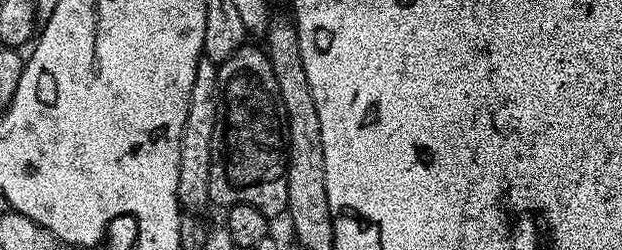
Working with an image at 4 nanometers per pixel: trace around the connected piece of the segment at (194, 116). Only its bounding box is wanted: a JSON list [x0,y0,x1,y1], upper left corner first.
[178,58,218,210]

